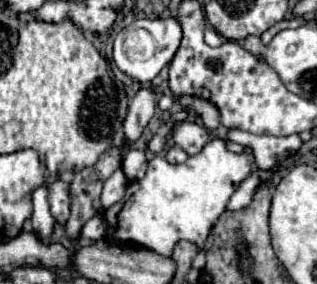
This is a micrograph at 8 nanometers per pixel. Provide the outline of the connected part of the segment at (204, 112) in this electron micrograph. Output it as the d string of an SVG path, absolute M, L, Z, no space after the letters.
M181 96L179 102L181 102L183 108L191 108L191 110L195 110L201 117L204 126L207 126L208 130L219 128L219 124L221 124L219 110L217 110L217 106L211 104L209 100L195 98L195 96Z

